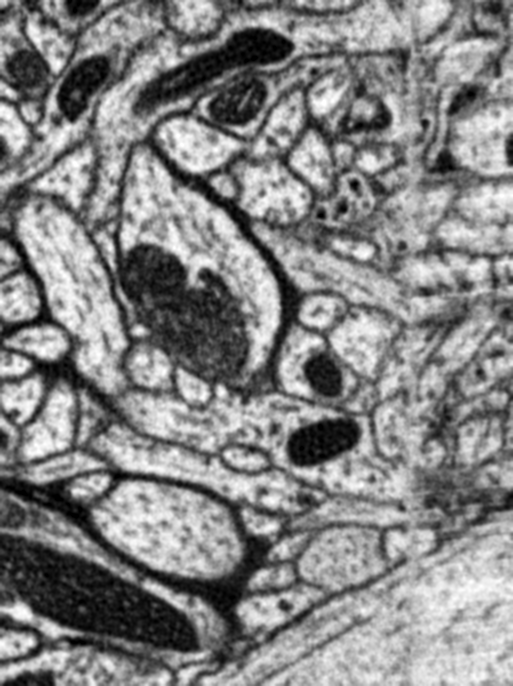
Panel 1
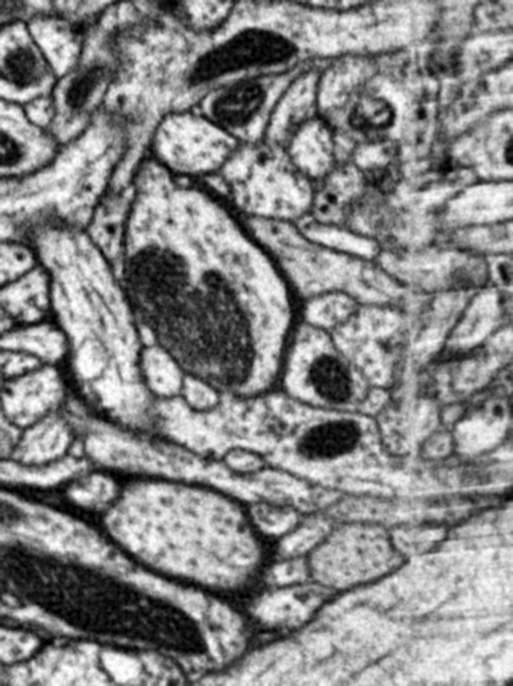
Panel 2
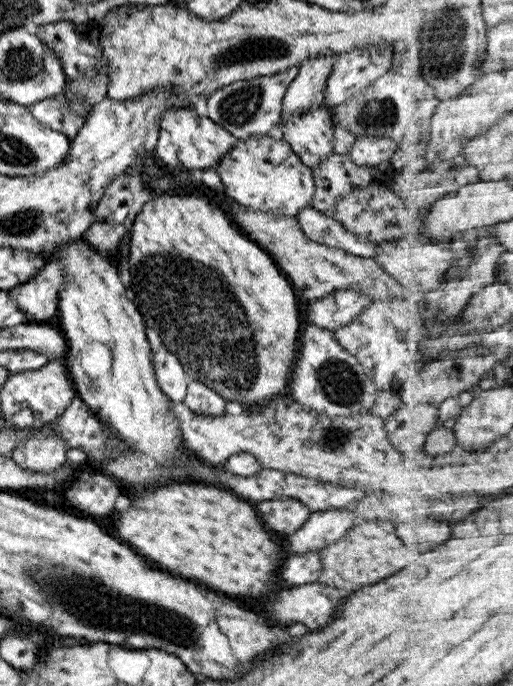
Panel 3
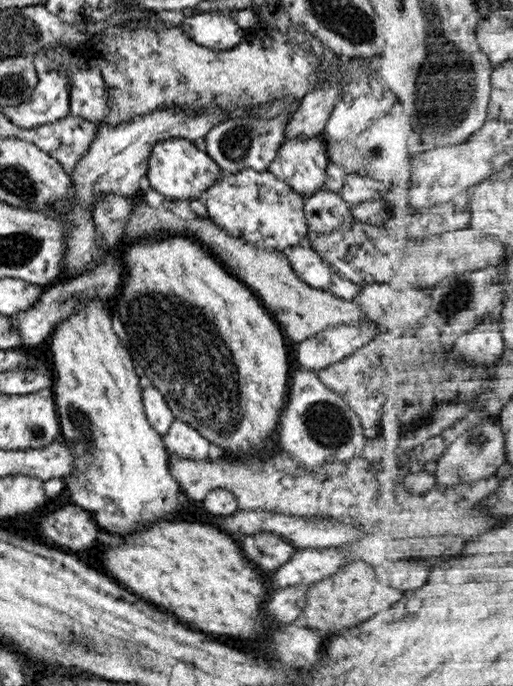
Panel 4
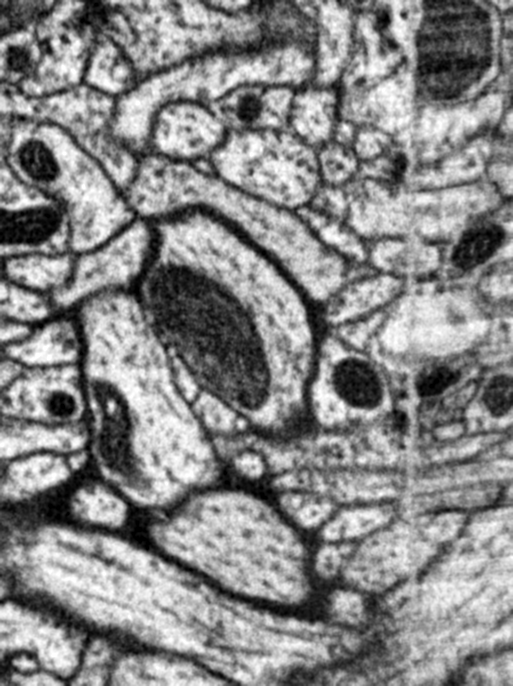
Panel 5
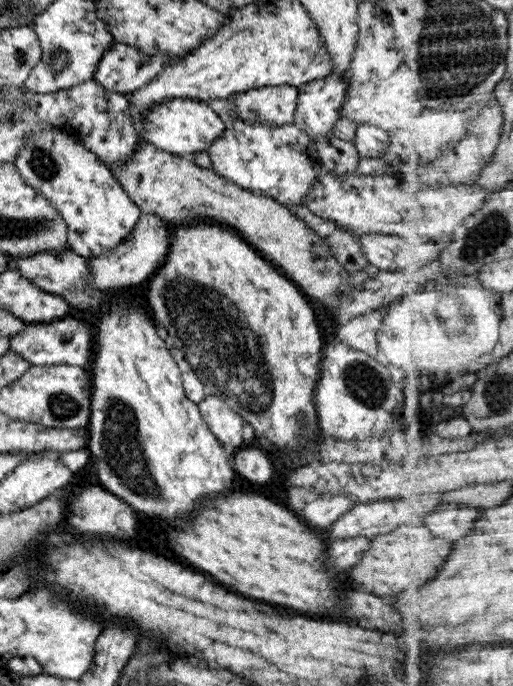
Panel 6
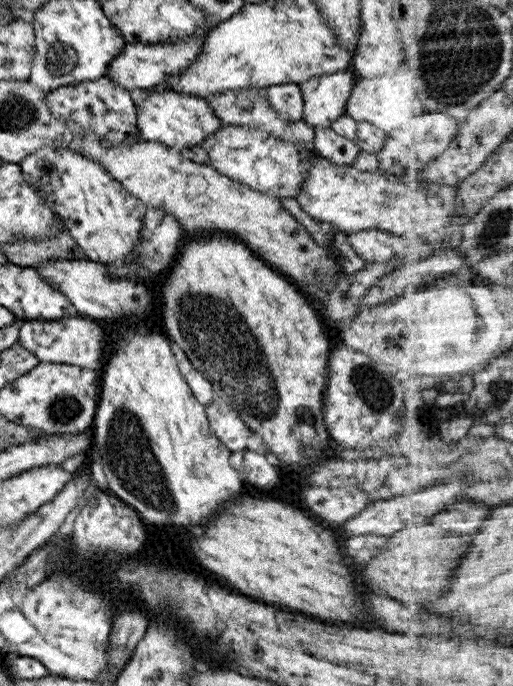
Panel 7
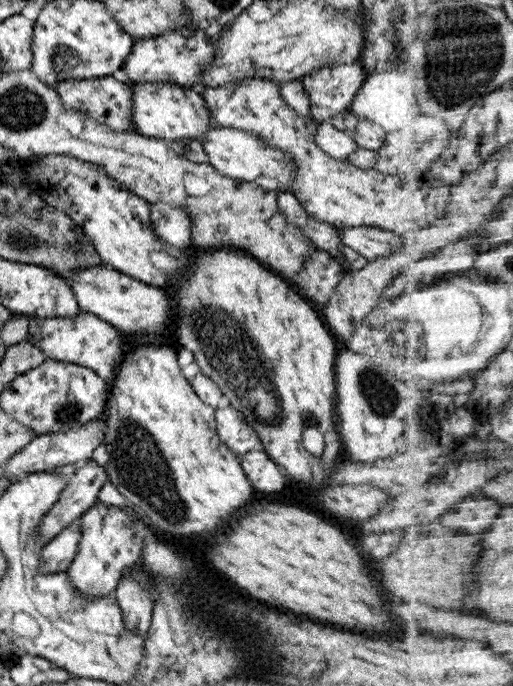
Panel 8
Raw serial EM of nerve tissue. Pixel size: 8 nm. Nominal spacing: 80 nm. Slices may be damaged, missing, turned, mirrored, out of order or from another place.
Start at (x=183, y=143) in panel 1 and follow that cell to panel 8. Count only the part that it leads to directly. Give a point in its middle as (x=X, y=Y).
(x=167, y=111)

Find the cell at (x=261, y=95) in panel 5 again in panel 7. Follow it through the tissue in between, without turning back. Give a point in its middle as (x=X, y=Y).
(x=287, y=100)

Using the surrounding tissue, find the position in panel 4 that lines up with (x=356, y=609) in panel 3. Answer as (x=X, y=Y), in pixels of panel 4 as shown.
(x=324, y=650)

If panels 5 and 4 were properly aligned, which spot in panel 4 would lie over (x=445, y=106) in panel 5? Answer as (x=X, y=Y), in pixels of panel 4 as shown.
(x=437, y=152)

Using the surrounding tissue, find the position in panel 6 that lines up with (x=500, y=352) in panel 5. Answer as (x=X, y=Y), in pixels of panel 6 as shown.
(x=500, y=352)

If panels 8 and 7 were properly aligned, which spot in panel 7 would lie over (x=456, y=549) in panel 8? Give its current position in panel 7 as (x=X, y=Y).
(x=456, y=549)

